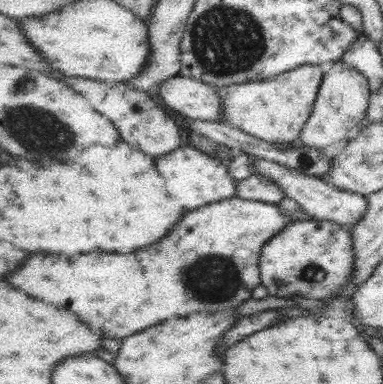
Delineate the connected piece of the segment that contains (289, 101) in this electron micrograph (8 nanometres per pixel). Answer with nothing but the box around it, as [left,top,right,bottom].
[218,64,323,144]

